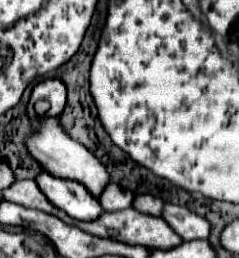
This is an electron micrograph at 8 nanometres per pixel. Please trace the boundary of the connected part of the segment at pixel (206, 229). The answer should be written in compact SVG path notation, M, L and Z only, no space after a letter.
M167 203L163 209L163 219L173 227L173 231L183 239L183 241L193 241L193 239L209 239L211 227L207 219L191 213L187 207L179 207L173 203Z

